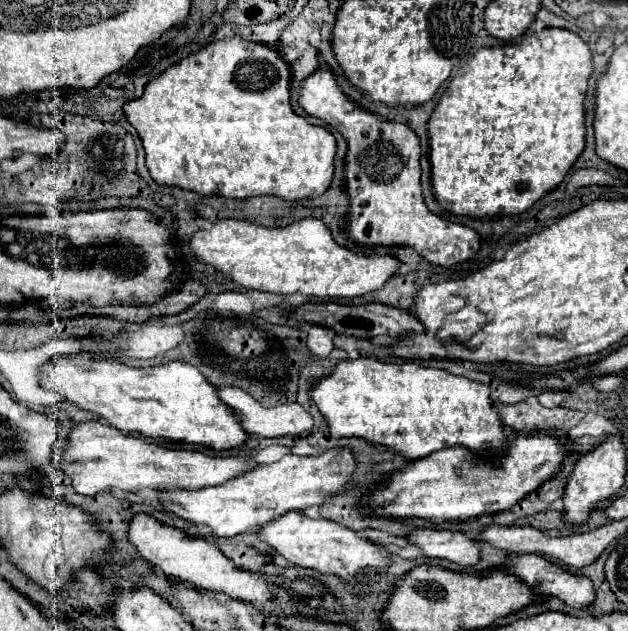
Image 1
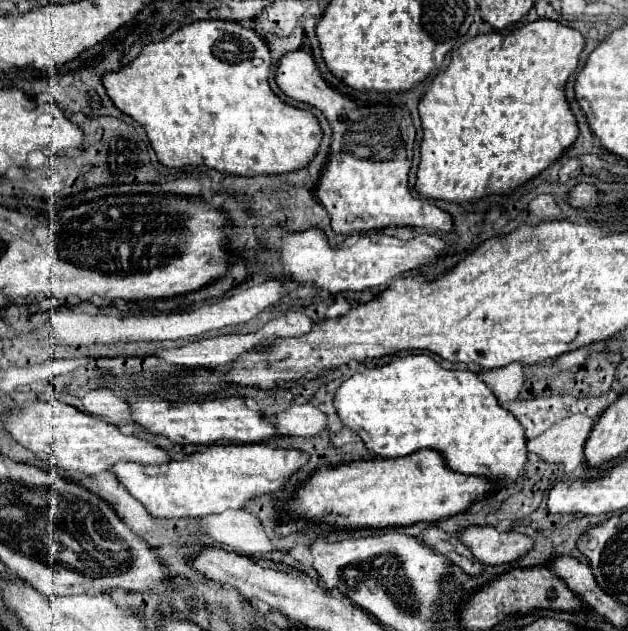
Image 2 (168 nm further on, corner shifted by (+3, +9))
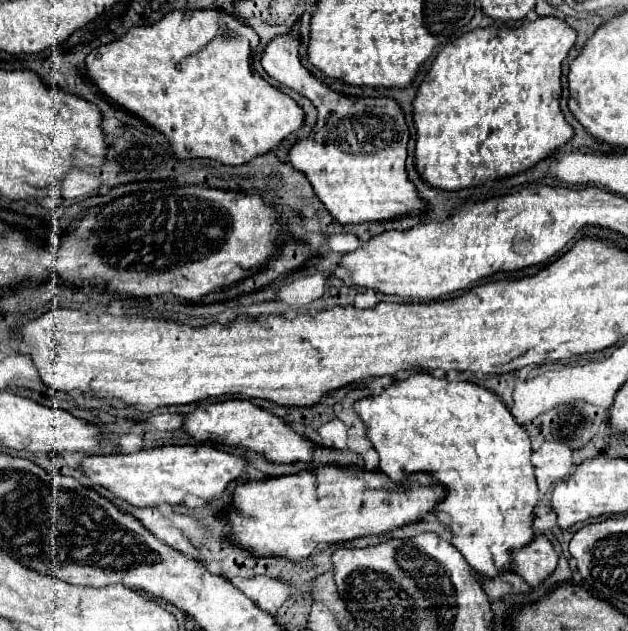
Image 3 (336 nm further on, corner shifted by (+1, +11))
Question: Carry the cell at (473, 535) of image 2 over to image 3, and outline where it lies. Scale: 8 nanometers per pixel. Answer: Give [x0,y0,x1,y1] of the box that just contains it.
[510,535,558,585]

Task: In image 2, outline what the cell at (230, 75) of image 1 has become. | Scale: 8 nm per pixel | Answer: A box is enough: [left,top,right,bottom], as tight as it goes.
[102,19,322,177]

